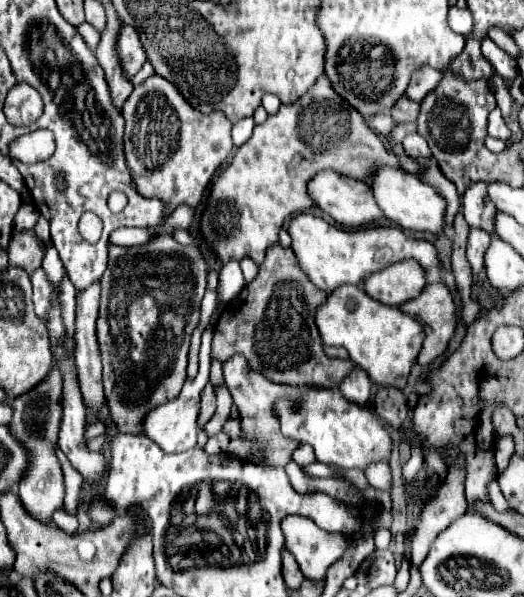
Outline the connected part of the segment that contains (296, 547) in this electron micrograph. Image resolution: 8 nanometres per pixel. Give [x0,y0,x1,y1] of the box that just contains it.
[282,515,348,581]

